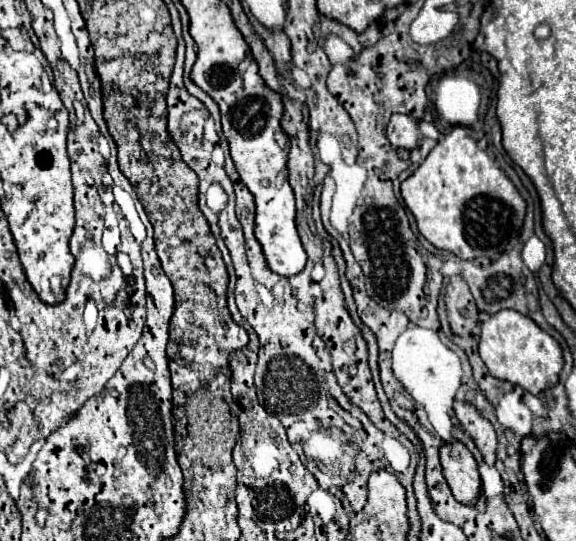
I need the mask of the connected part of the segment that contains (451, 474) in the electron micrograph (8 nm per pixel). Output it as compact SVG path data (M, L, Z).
M459 440L455 442L443 442L441 450L441 466L443 466L443 476L453 492L453 496L469 504L471 500L481 496L481 478L477 472L477 462L473 454L461 444Z

